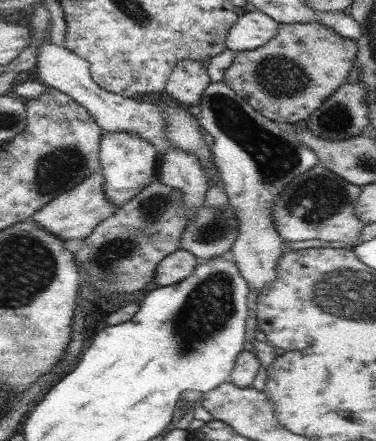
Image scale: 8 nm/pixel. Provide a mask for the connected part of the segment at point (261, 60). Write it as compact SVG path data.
M322 23L280 24L276 35L257 49L234 53L223 83L258 113L291 126L308 119L345 82L357 56L357 43Z

